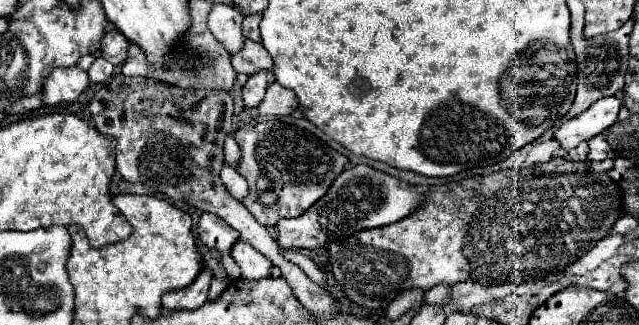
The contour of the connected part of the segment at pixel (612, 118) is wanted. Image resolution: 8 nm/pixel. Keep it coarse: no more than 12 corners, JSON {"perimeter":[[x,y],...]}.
{"perimeter":[[604,96],[564,122],[554,138],[566,150],[608,130],[622,100]]}

